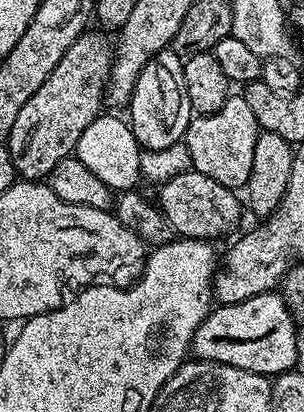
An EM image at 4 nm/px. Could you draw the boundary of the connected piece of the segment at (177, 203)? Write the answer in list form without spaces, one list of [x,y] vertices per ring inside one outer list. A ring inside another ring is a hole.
[[[190,169],[179,173],[179,177],[171,177],[171,181],[160,184],[158,191],[161,192],[155,198],[156,206],[180,238],[213,241],[216,235],[227,234],[241,219],[243,203],[237,200],[238,192],[219,185],[219,181],[211,181],[211,177],[198,171]]]

